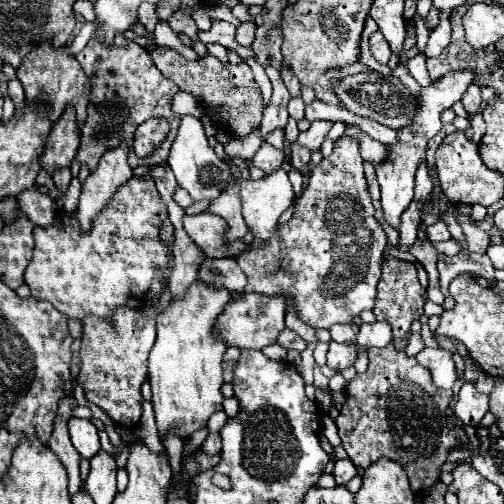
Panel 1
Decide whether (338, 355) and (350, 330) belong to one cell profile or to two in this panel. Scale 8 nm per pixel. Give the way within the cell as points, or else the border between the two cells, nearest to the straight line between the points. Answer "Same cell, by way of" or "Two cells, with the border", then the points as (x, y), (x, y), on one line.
Two cells, with the border (332, 339), (335, 342), (340, 343), (356, 343)

